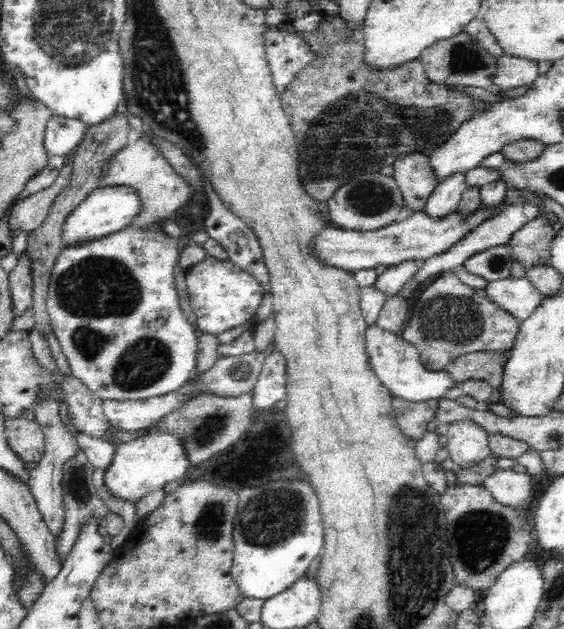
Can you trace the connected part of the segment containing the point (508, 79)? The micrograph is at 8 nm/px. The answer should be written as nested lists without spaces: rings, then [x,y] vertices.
[[[502,55],[497,58],[496,72],[492,77],[501,90],[529,86],[539,76],[538,64],[530,60]]]

